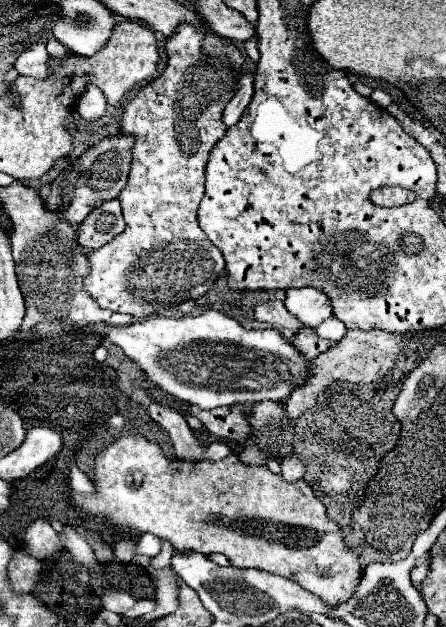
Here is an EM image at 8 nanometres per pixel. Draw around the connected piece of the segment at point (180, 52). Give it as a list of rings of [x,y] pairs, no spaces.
[[[204,20],[200,24],[180,24],[174,36],[166,40],[164,48],[168,54],[166,70],[156,80],[140,88],[126,106],[122,118],[120,132],[136,136],[130,178],[120,194],[126,228],[110,244],[88,254],[90,274],[84,280],[84,288],[102,308],[130,314],[134,318],[148,318],[174,308],[184,300],[204,296],[224,268],[224,256],[198,226],[196,210],[204,196],[204,168],[208,154],[226,134],[226,126],[220,118],[226,104],[238,90],[238,78],[242,76],[246,58],[236,46],[228,46],[226,40]]]

